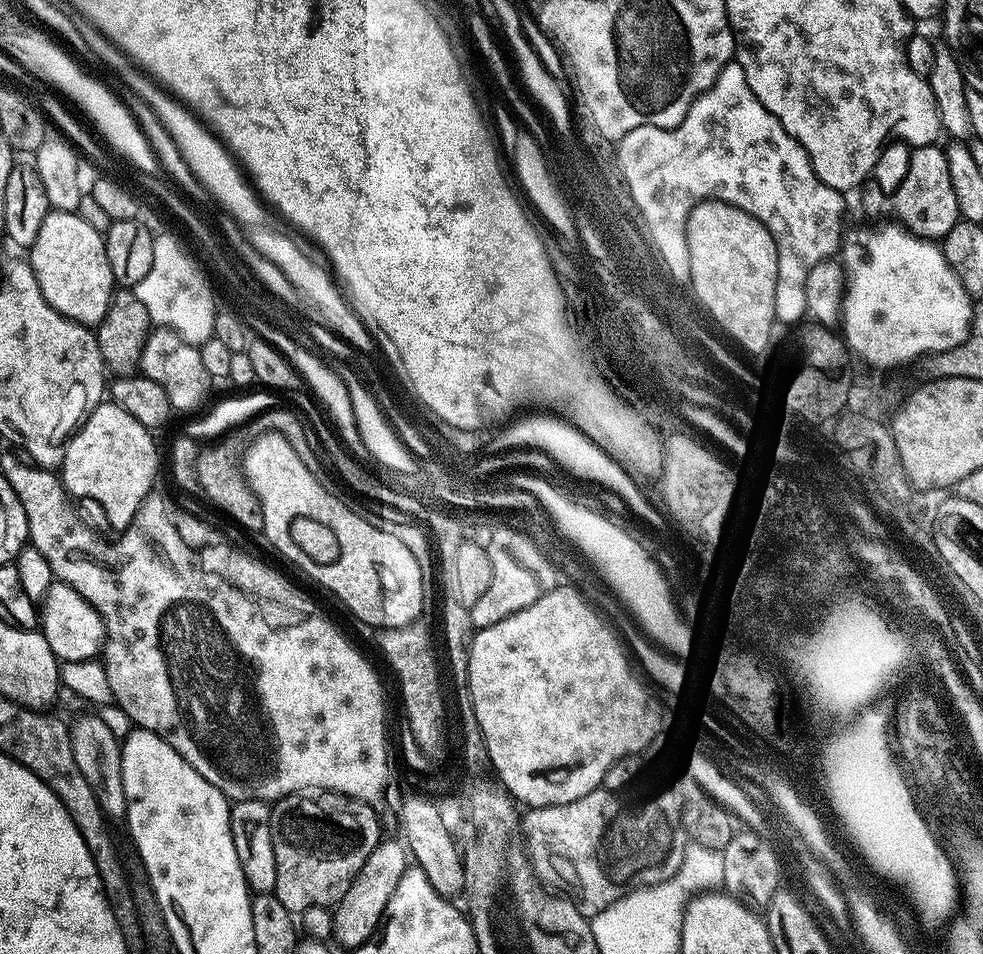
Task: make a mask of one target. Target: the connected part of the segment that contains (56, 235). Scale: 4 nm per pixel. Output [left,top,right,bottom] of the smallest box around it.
[30,211,114,326]

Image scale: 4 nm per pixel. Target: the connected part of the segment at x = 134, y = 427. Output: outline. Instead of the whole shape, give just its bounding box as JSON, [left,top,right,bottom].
[62,404,154,513]

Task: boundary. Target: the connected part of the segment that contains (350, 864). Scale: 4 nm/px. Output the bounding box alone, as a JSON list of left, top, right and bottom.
[272,802,382,914]

